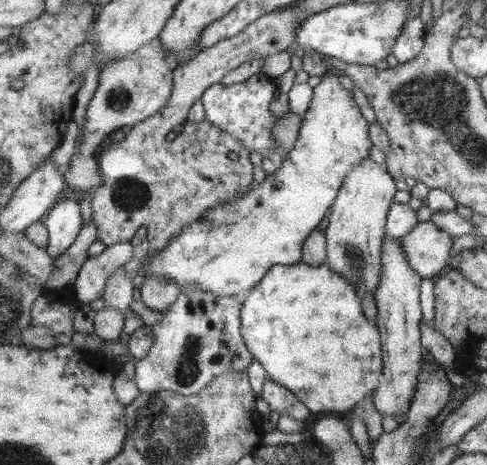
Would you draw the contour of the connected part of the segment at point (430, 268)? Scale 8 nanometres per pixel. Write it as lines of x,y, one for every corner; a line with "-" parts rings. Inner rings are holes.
431,220
417,222
412,231
401,237
401,249
413,271
431,278
449,268
453,239

